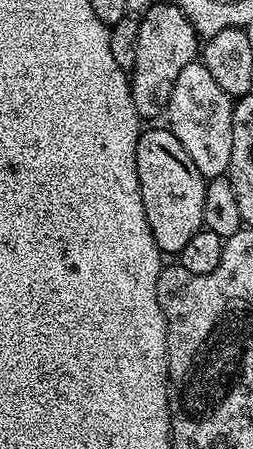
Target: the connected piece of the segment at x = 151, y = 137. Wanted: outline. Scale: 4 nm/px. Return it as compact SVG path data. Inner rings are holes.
M165 126L143 130L136 145L136 173L140 185L140 197L144 201L144 213L152 229L152 237L159 251L174 257L196 232L203 230L204 193L207 179L196 169L192 157L176 141Z

